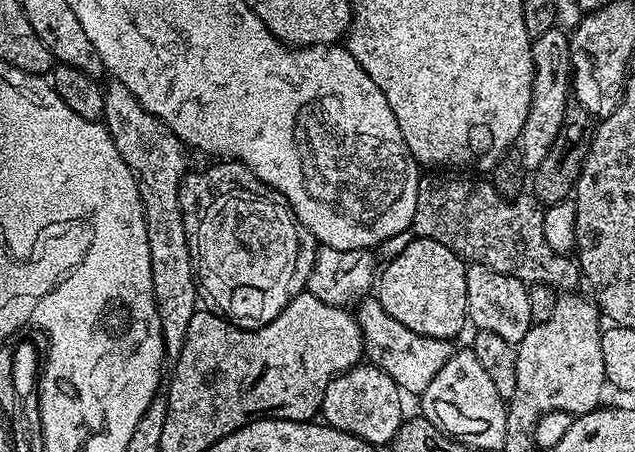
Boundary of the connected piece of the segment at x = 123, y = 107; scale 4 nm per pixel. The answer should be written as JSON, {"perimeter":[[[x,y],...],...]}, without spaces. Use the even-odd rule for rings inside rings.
{"perimeter":[[[111,79],[104,88],[104,110],[102,120],[110,132],[114,143],[113,148],[120,150],[120,158],[128,166],[128,170],[135,178],[139,196],[143,204],[144,222],[147,224],[148,247],[151,255],[152,294],[156,302],[156,310],[160,314],[160,330],[166,347],[166,359],[173,362],[178,359],[180,350],[184,346],[184,338],[188,334],[188,322],[192,322],[192,314],[199,311],[200,299],[198,285],[195,281],[194,264],[190,260],[188,238],[184,234],[184,218],[180,206],[180,190],[182,182],[187,175],[186,155],[187,149],[180,138],[168,130],[168,126],[158,116],[148,114],[144,106],[119,80]]]}

